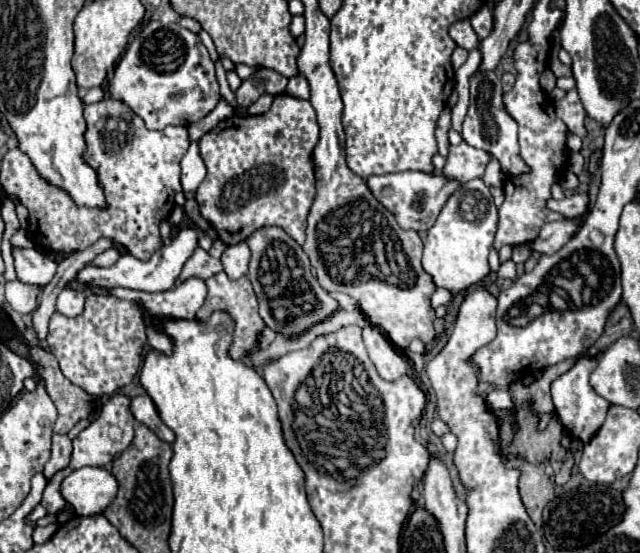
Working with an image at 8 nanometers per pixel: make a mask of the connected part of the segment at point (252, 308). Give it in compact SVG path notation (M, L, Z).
M219 272L207 280L207 288L209 288L209 292L207 292L205 304L197 312L197 318L209 318L209 314L213 310L227 310L235 320L235 338L233 338L233 346L231 346L231 358L235 358L235 360L245 358L253 350L253 346L257 346L257 336L265 328L265 322L257 312L257 298L255 298L249 278L243 276L239 280L229 280L225 272Z

